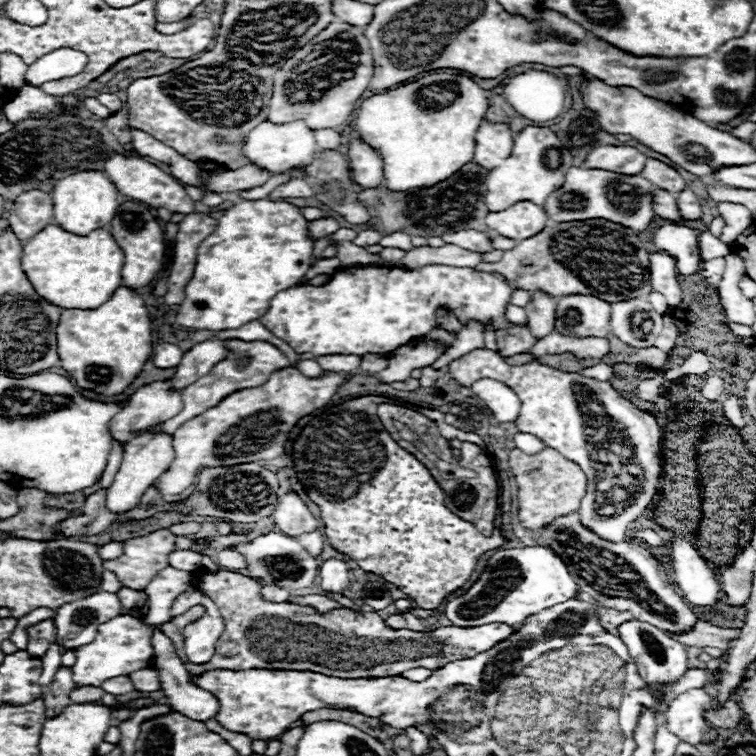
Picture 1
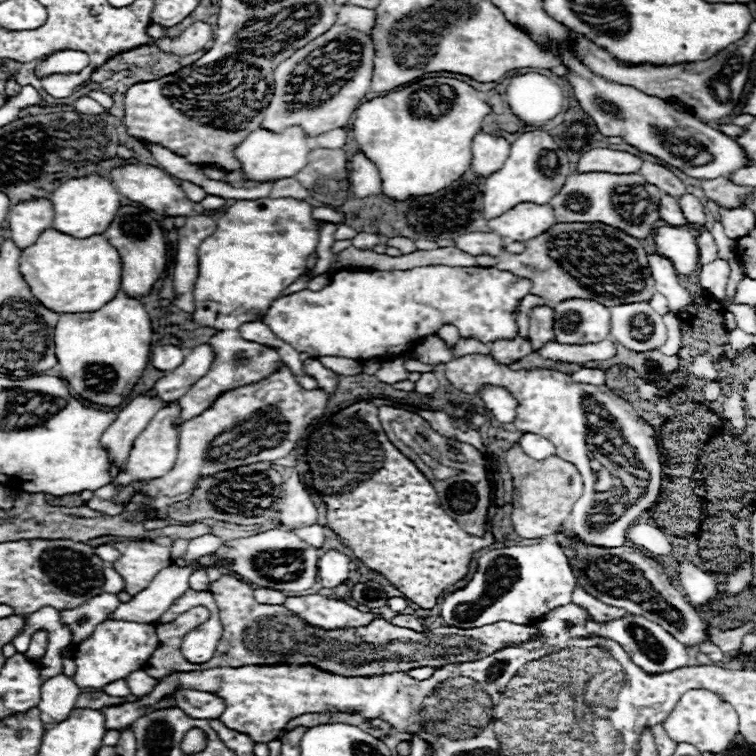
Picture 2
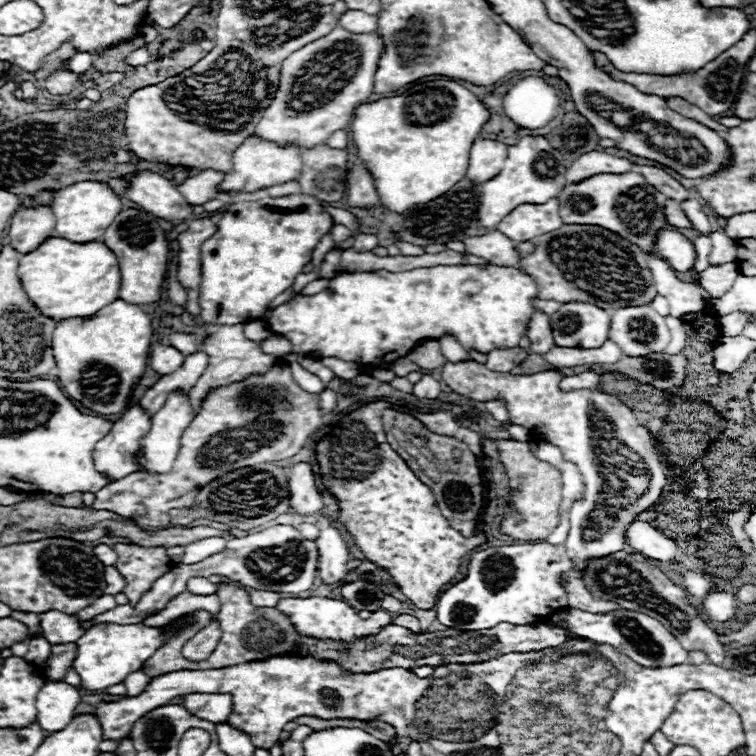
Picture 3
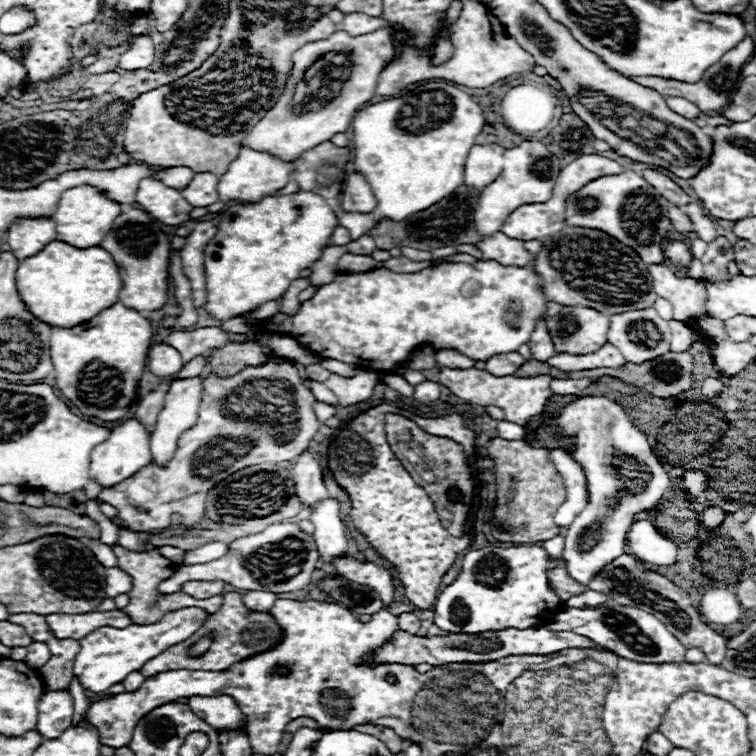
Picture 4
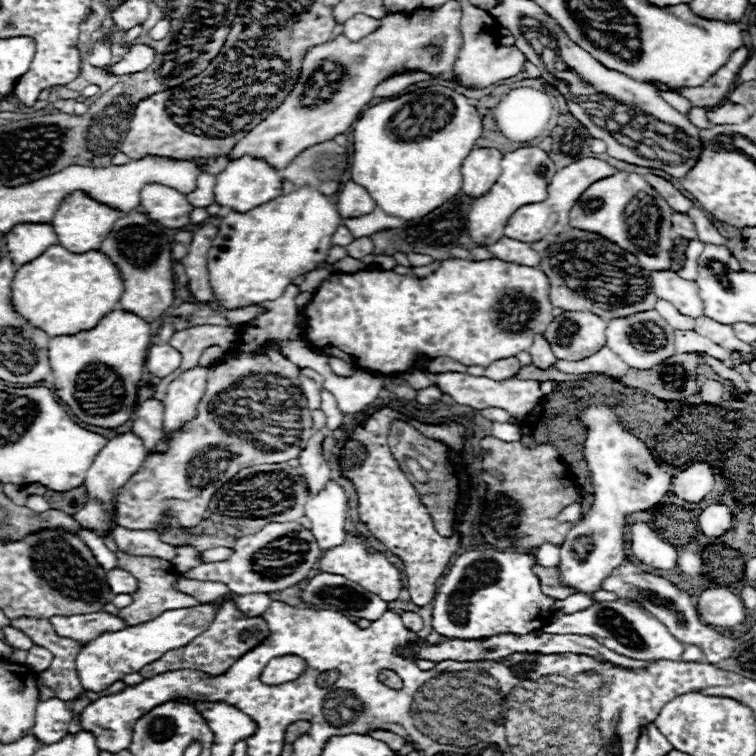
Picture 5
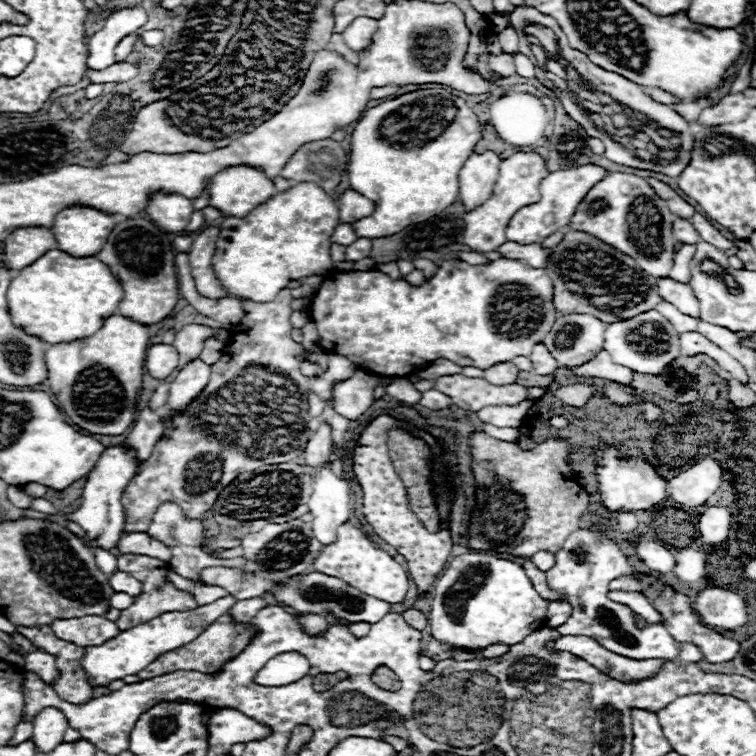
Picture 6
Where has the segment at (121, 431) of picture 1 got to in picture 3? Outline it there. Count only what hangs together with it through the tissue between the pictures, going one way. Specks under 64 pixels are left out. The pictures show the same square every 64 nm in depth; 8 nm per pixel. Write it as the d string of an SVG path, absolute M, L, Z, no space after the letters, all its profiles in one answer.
M130 406L112 430L96 444L94 448L94 466L98 472L108 476L110 482L120 480L138 470L140 462L136 460L142 450L140 440L150 428L148 416L140 406Z

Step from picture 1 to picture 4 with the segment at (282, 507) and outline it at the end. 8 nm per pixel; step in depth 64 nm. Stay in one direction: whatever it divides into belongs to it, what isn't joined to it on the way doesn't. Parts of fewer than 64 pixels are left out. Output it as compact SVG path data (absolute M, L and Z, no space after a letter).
M308 450L296 458L292 476L296 482L296 492L300 496L300 502L304 506L328 498L328 490L324 482L324 466Z

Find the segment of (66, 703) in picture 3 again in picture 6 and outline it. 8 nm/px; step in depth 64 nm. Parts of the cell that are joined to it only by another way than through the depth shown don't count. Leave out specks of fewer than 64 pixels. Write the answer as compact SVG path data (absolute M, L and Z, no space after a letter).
M44 708L34 720L32 742L36 744L38 752L50 752L56 744L62 744L64 732L68 728L66 718L56 708Z

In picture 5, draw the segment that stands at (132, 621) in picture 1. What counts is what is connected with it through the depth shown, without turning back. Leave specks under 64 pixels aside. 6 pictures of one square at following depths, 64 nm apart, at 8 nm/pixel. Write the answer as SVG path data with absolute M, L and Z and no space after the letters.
M224 596L216 602L200 604L200 606L186 608L186 610L168 610L150 622L144 622L138 626L128 626L128 628L124 628L120 632L112 632L112 634L102 634L100 638L84 644L82 652L76 658L76 668L78 668L82 686L86 690L94 690L94 692L106 690L110 684L122 680L126 674L140 672L140 668L158 660L164 652L186 646L194 636L202 634L210 626L210 620L214 620L216 612L222 608L222 604L228 598L232 598L232 596Z

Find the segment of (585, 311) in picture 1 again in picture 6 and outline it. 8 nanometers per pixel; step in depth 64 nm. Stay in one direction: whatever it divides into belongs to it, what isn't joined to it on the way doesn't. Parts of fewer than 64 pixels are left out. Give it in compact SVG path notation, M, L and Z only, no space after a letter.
M590 314L560 316L544 338L544 346L560 366L574 368L602 352L606 324Z

